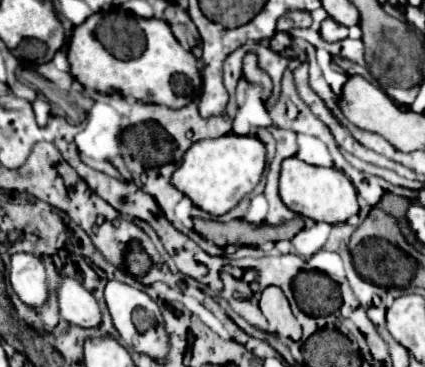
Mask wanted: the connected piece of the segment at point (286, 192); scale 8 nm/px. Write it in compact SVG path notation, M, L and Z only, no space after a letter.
M291 156L281 164L279 194L287 208L291 208L293 212L297 212L301 216L313 218L317 222L337 224L337 222L349 220L351 216L355 216L359 212L357 192L355 192L351 180L341 170L311 166L311 164L305 164L303 160L299 160L297 156Z

